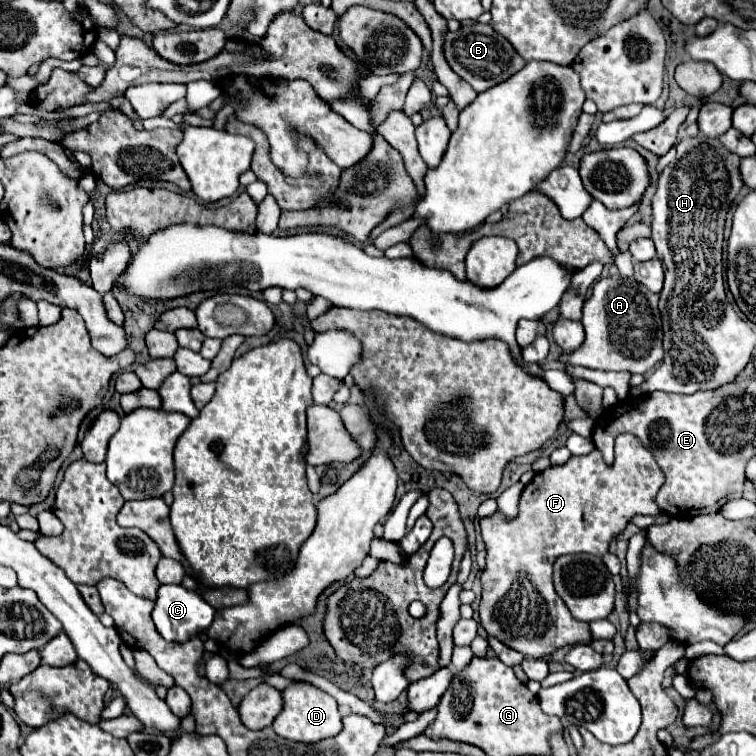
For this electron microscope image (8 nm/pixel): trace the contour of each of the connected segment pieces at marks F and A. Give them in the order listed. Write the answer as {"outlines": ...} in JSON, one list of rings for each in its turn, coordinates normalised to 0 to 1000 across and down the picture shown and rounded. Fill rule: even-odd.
{"outlines":[[[[825,573],[823,578],[815,578],[815,607],[812,607],[812,615],[804,618],[799,610],[796,610],[796,602],[791,594],[786,594],[780,602],[772,602],[772,604],[754,604],[746,615],[730,615],[725,620],[720,620],[717,626],[712,626],[701,642],[696,642],[690,657],[688,657],[688,681],[680,687],[680,689],[667,689],[661,679],[646,684],[646,687],[638,687],[635,689],[635,697],[638,697],[638,713],[643,718],[643,753],[638,758],[638,798],[635,798],[635,819],[638,819],[638,827],[643,832],[646,840],[653,840],[656,845],[661,845],[667,853],[677,856],[680,861],[688,861],[690,866],[696,869],[704,869],[704,872],[714,872],[714,869],[725,869],[730,866],[735,858],[743,858],[749,853],[780,853],[783,848],[783,837],[780,837],[780,829],[778,824],[770,824],[770,821],[762,821],[751,803],[746,800],[746,795],[738,790],[738,784],[733,784],[733,774],[730,774],[730,747],[733,742],[741,737],[741,734],[751,734],[751,731],[780,731],[780,734],[791,734],[796,737],[802,729],[804,729],[804,721],[807,716],[825,702],[825,697],[833,692],[833,687],[839,681],[873,681],[876,676],[870,673],[865,657],[870,652],[870,647],[876,644],[878,639],[878,626],[873,623],[873,618],[868,615],[868,607],[862,604],[862,599],[857,594],[852,594],[849,583],[844,578],[839,578],[836,573]]],[[[799,366],[786,374],[783,390],[775,396],[770,406],[770,422],[772,430],[772,451],[767,462],[759,462],[757,467],[743,467],[741,480],[749,485],[778,485],[778,488],[794,488],[794,491],[831,491],[831,493],[854,493],[868,480],[876,478],[876,425],[870,414],[870,390],[860,388],[852,377],[847,377],[839,366]]]]}

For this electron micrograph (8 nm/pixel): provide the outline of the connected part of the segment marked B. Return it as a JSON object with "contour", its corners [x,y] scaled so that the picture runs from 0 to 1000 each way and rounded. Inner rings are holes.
{"contour":[[[627,30],[627,33],[611,33],[603,44],[590,41],[587,46],[587,75],[598,94],[619,107],[627,120],[638,123],[669,104],[675,104],[680,97],[685,97],[696,81],[683,70],[683,65],[669,54],[664,46],[659,46],[648,33]]]}

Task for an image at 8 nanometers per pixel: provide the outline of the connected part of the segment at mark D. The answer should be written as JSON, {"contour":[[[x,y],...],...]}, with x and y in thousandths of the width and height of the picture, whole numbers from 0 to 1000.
{"contour":[[[384,903],[373,914],[376,935],[368,943],[368,948],[360,956],[360,964],[384,980],[397,980],[397,983],[418,983],[431,975],[442,975],[452,964],[452,948],[447,940],[447,930],[442,922],[434,917],[407,906],[407,903]]]}

